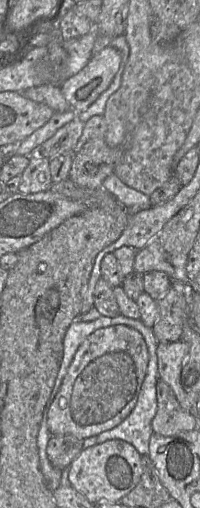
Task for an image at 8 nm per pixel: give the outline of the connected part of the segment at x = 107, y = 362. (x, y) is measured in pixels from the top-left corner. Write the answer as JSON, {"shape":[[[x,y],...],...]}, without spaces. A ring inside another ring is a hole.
{"shape":[[[125,325],[95,330],[77,349],[57,394],[47,408],[51,436],[70,434],[86,439],[119,425],[137,403],[148,362],[147,344],[137,330]]]}

